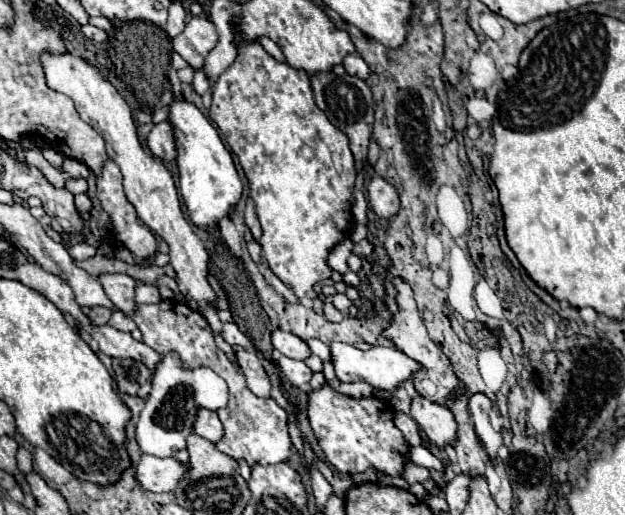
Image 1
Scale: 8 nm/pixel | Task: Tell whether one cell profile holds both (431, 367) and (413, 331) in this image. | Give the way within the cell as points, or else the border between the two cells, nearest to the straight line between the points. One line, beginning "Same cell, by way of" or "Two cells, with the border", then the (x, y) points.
Same cell, by way of (419, 350)

